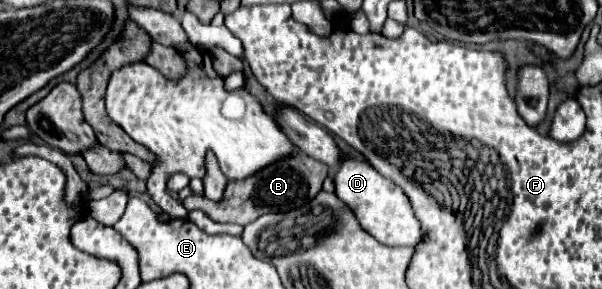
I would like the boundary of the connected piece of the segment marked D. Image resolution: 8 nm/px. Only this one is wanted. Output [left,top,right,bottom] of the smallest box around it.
[334,157,420,247]

